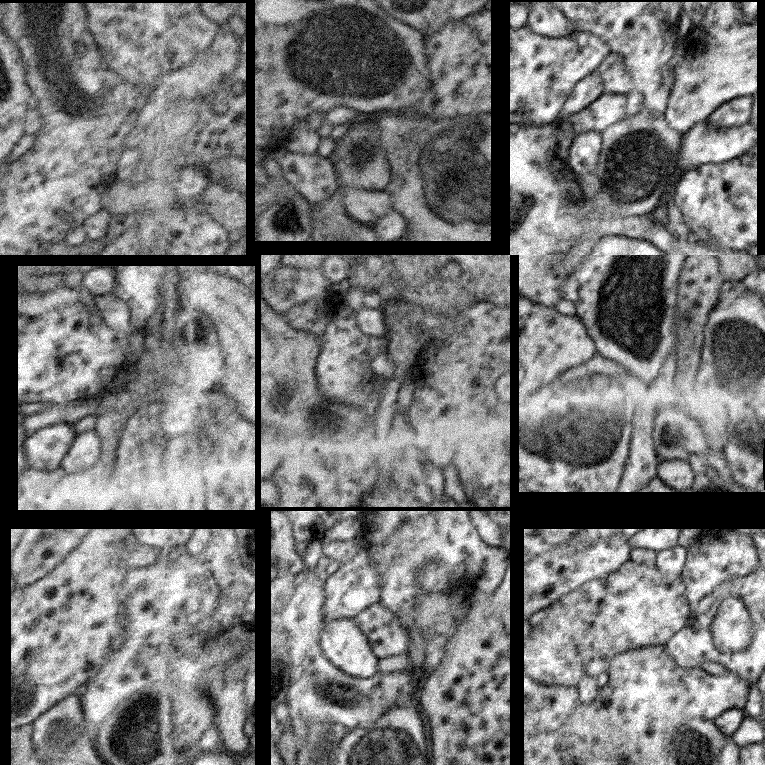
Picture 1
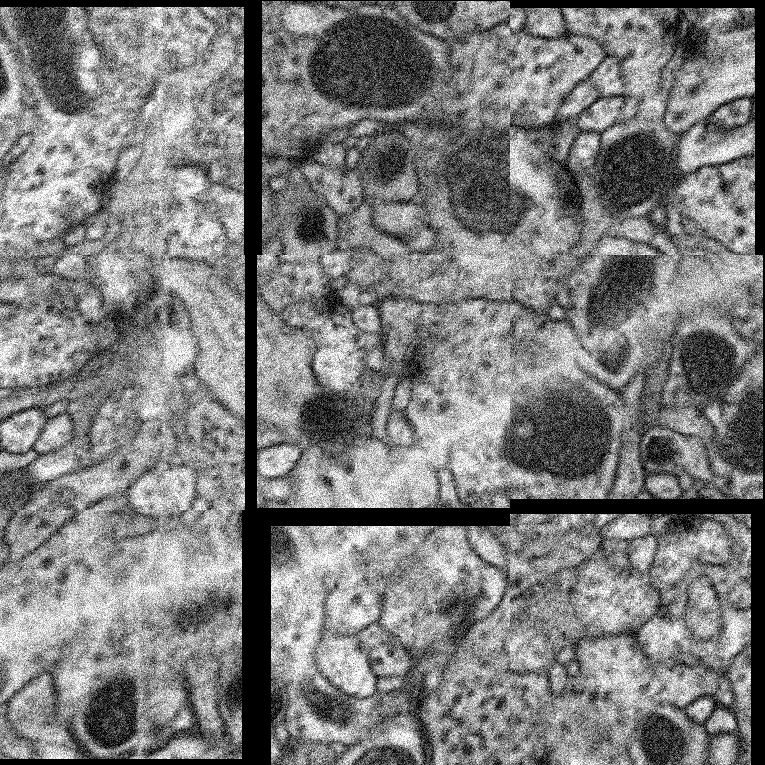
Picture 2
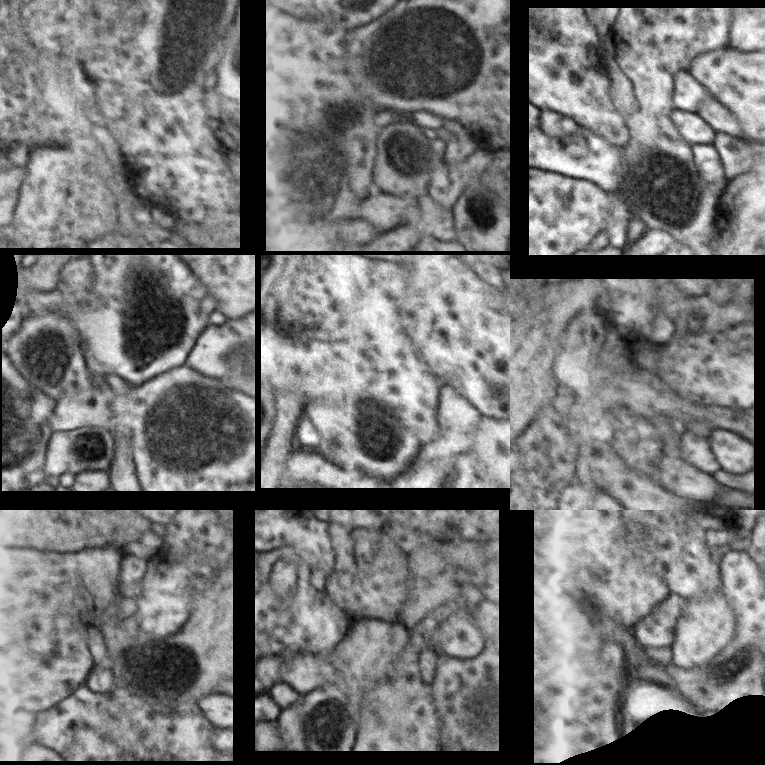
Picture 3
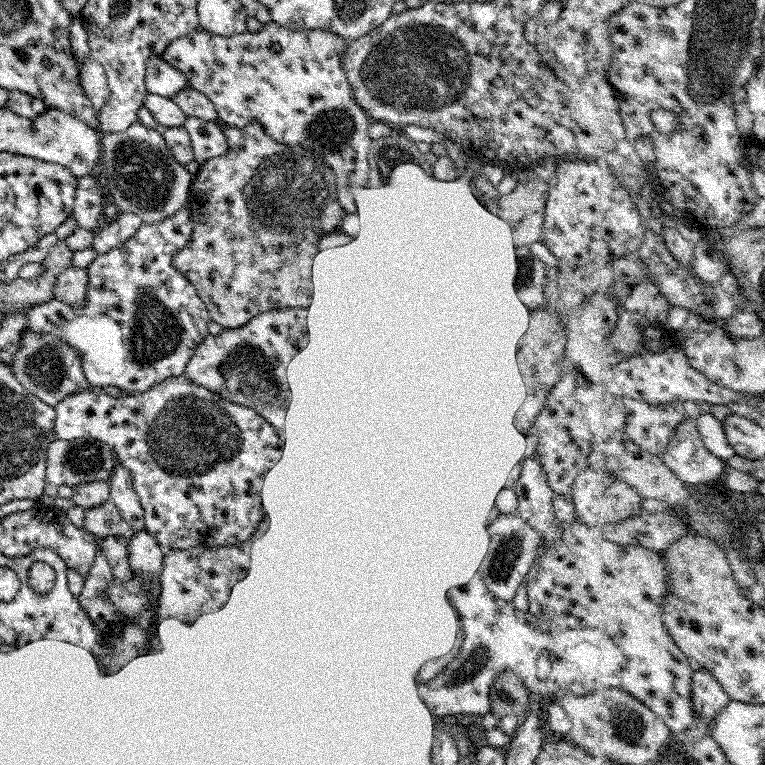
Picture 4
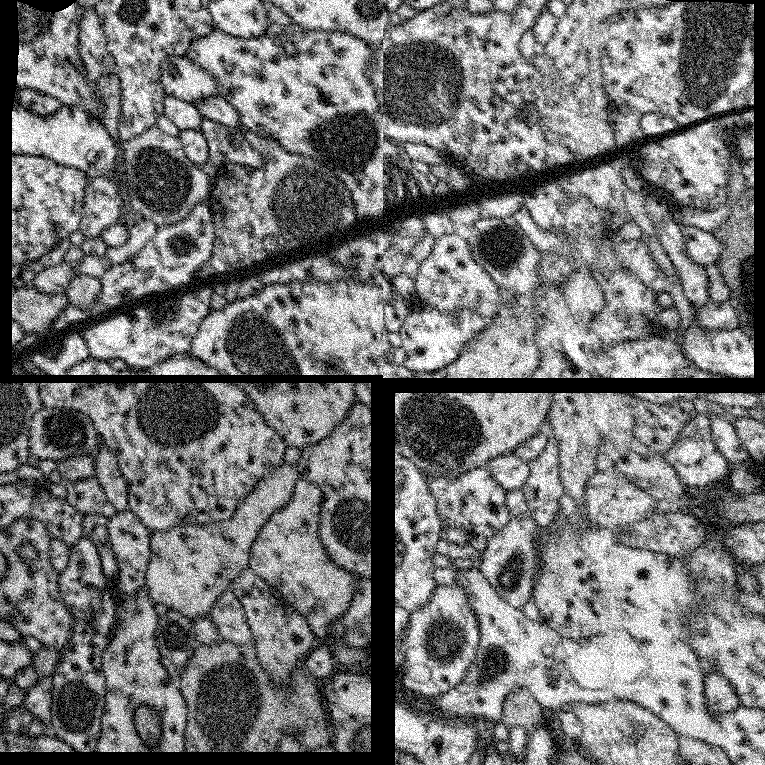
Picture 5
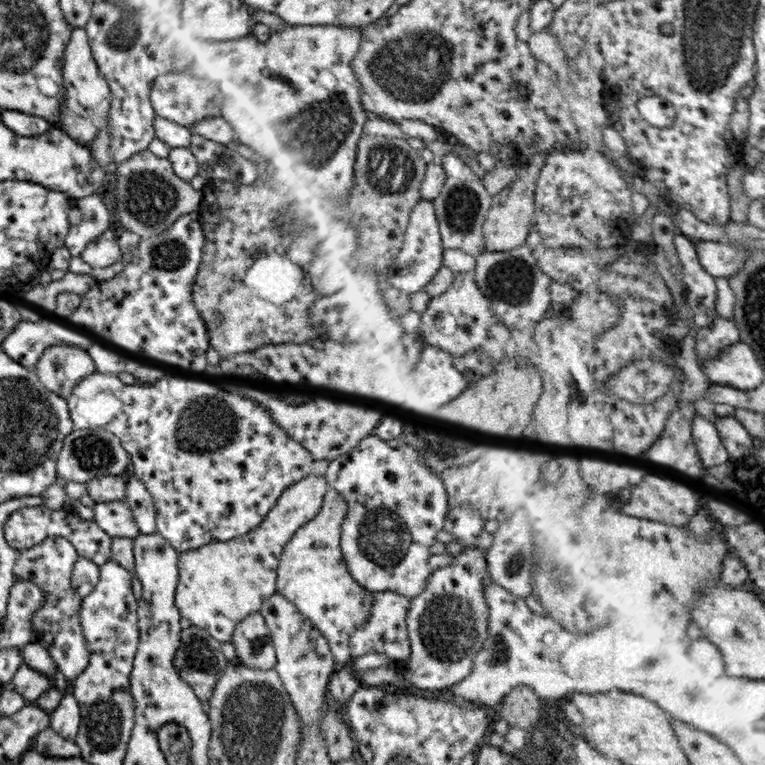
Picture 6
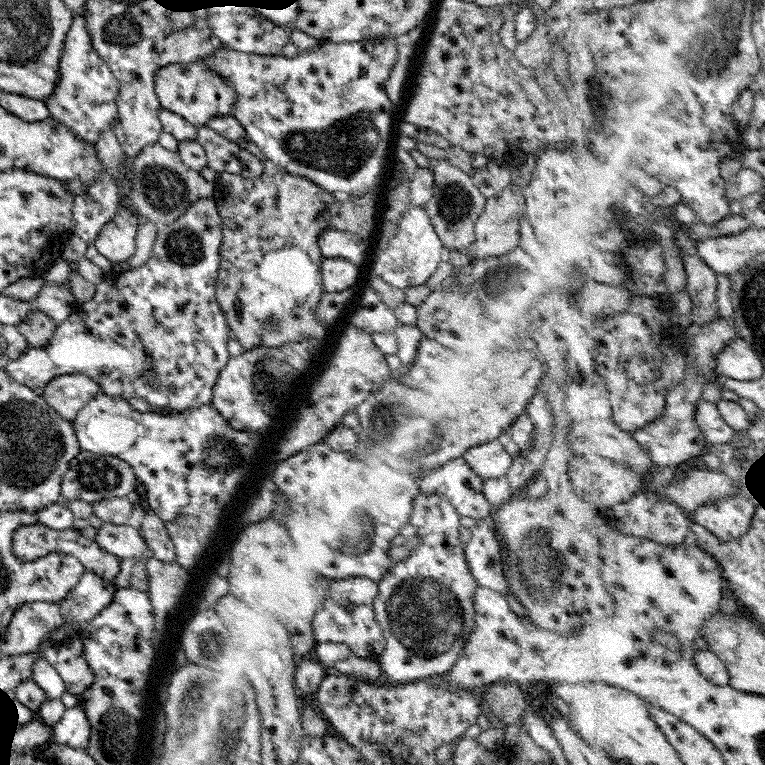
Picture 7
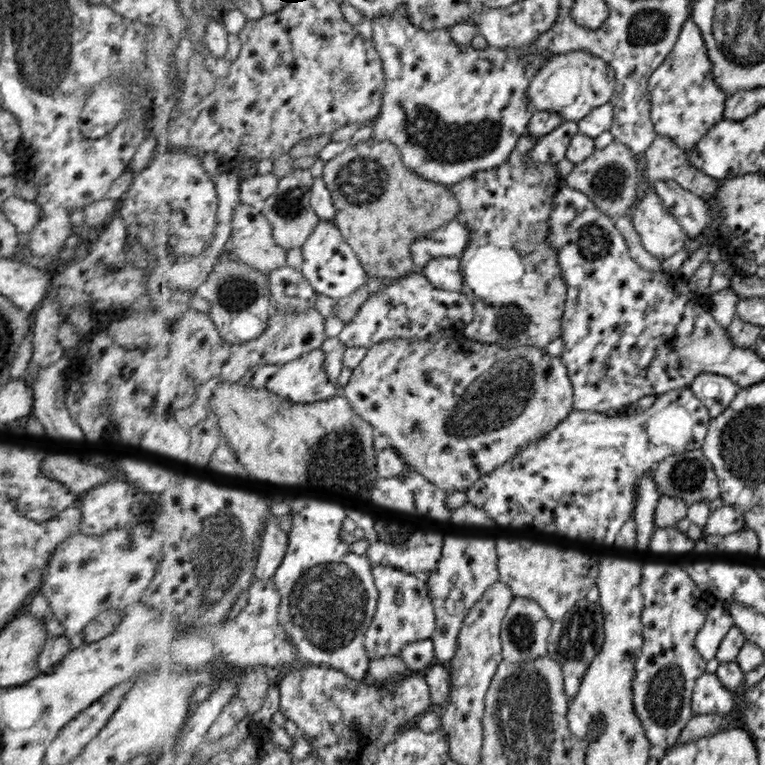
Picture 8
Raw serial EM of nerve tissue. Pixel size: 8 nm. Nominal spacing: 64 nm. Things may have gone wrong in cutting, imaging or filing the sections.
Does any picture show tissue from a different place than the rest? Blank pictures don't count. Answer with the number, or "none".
none

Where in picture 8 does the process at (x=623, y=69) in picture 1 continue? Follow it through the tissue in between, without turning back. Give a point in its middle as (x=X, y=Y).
(x=571, y=84)

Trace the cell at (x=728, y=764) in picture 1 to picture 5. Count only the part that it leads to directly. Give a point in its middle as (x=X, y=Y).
(x=38, y=699)

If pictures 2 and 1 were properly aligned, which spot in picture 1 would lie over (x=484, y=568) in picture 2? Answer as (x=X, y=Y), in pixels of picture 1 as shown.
(x=484, y=550)

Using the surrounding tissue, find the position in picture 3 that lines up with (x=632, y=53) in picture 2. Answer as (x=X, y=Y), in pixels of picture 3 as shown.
(x=660, y=66)

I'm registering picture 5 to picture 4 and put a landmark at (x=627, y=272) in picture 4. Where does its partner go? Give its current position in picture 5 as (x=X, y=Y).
(x=610, y=252)

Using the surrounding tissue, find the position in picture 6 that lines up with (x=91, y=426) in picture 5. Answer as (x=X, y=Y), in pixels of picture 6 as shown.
(x=121, y=446)

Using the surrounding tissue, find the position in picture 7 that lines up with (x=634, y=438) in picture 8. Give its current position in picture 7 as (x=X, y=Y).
(x=151, y=440)

